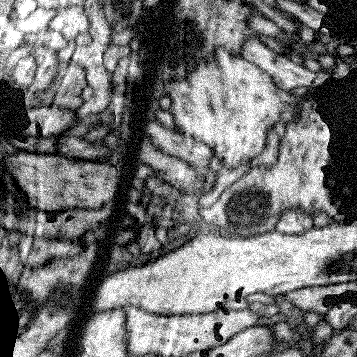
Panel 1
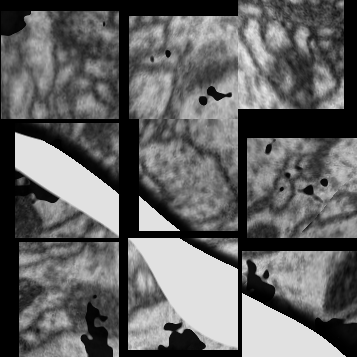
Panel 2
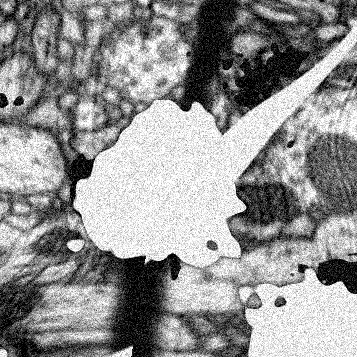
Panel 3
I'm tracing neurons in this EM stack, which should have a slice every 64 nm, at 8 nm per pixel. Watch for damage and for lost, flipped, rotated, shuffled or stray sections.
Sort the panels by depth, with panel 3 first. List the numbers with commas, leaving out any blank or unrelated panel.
3, 1, 2

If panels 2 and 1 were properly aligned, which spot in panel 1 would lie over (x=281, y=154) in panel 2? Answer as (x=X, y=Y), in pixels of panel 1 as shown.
(x=270, y=109)

